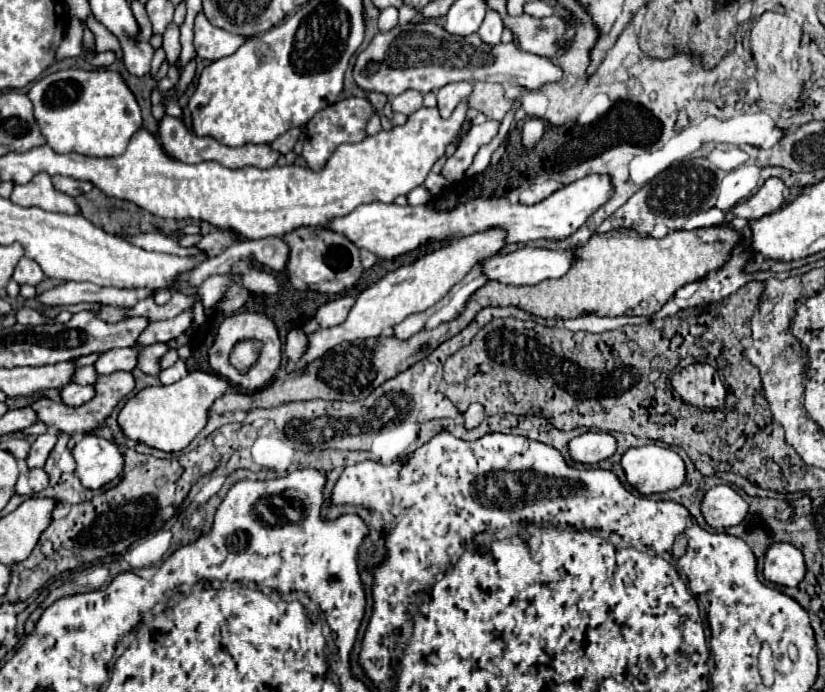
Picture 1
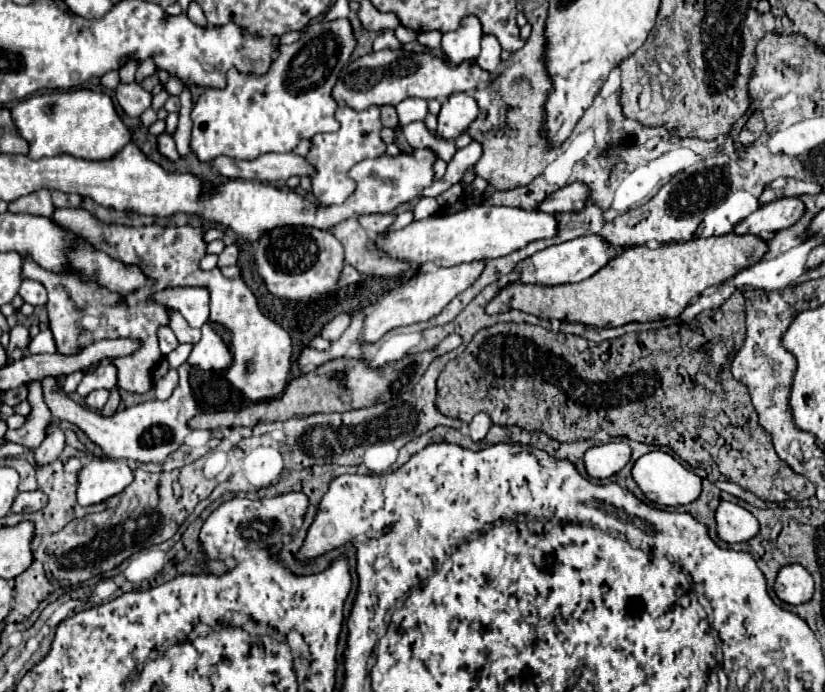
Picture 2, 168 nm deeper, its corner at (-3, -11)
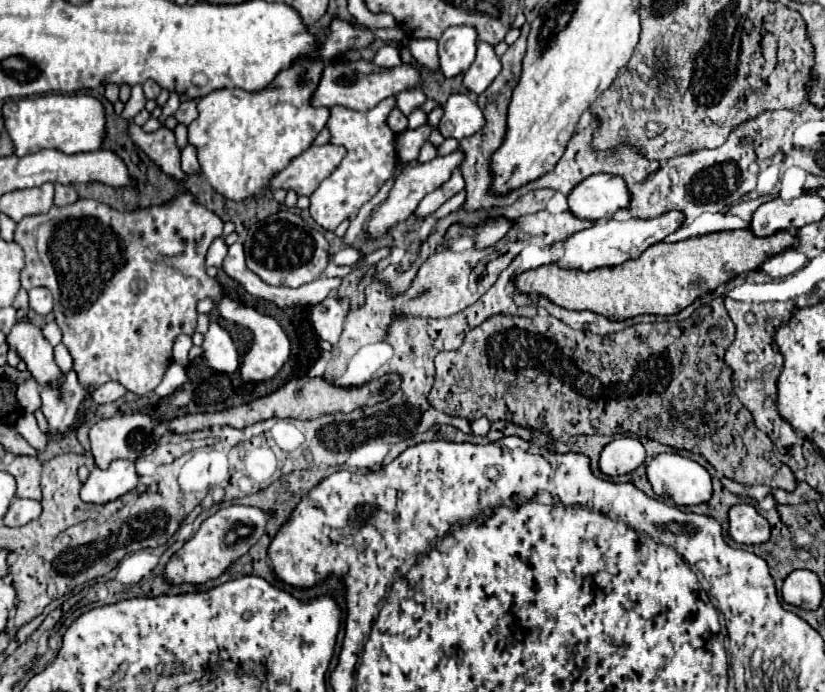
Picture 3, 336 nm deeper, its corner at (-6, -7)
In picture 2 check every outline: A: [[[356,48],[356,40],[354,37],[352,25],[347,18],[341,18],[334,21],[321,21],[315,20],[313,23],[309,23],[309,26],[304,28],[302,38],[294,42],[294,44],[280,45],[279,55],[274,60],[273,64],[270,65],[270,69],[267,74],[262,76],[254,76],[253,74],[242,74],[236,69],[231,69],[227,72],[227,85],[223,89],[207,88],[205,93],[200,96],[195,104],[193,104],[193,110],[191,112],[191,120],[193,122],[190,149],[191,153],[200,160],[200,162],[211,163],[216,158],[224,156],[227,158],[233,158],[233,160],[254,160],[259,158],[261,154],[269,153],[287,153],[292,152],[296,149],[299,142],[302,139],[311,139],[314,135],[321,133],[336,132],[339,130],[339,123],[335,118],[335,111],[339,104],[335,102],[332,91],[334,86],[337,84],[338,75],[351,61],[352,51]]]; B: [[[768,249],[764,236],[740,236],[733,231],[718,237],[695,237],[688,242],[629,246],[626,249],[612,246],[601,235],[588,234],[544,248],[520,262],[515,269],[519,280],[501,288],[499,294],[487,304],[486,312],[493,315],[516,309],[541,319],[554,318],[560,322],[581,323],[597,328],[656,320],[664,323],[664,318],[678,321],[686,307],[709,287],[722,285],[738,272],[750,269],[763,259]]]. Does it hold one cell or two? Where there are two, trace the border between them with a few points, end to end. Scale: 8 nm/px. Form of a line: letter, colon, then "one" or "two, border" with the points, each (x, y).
A: one
B: two, border (622, 250), (603, 267), (580, 281), (559, 283), (552, 286), (518, 282)

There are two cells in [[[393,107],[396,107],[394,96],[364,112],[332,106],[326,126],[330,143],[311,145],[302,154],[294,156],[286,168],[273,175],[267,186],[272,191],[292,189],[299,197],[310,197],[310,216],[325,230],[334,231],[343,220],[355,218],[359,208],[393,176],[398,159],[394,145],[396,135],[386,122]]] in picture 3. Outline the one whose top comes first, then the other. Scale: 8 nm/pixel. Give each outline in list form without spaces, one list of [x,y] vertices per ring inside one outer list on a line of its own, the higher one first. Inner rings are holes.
[[[391,96],[379,102],[375,108],[364,112],[343,106],[332,106],[330,109],[330,117],[326,126],[330,133],[330,143],[345,148],[346,155],[337,165],[337,168],[334,168],[334,172],[329,177],[325,177],[325,180],[311,194],[308,208],[314,222],[325,230],[334,231],[343,220],[355,218],[359,208],[371,200],[379,191],[379,187],[393,176],[396,159],[398,159],[394,145],[396,135],[386,122],[393,107],[396,107],[396,97]]]
[[[335,144],[311,145],[302,154],[294,156],[286,168],[274,174],[267,186],[272,191],[292,189],[299,197],[310,197],[345,155],[345,148]]]

